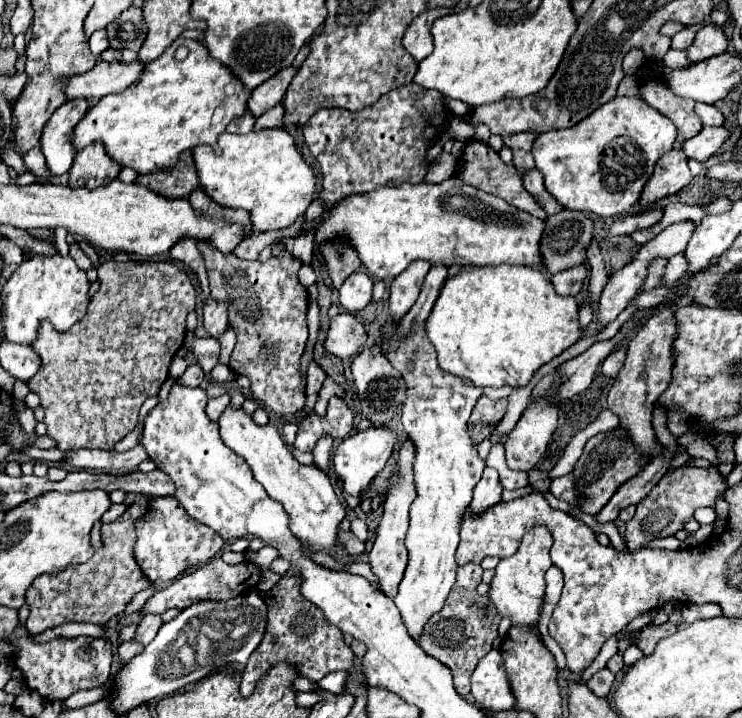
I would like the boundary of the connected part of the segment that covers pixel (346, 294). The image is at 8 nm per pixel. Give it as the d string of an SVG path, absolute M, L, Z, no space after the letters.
M364 272L350 274L340 288L340 306L348 312L358 312L372 300L372 278Z

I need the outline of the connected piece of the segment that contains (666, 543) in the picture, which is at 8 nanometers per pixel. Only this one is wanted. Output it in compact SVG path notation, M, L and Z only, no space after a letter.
M670 536L670 538L654 540L654 542L650 542L646 548L668 548L668 550L680 550L680 548L686 548L686 544L680 542L680 540L676 540L674 536Z

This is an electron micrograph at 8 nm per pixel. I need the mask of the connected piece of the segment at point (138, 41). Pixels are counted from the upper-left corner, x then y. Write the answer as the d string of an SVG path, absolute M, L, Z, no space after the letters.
M130 6L128 10L124 10L114 22L106 26L106 30L108 30L110 48L114 50L130 48L134 52L142 48L148 34L148 28L142 18L142 8L136 8L136 6Z

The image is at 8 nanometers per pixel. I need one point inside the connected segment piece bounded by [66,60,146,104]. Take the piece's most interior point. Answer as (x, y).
(103, 79)

